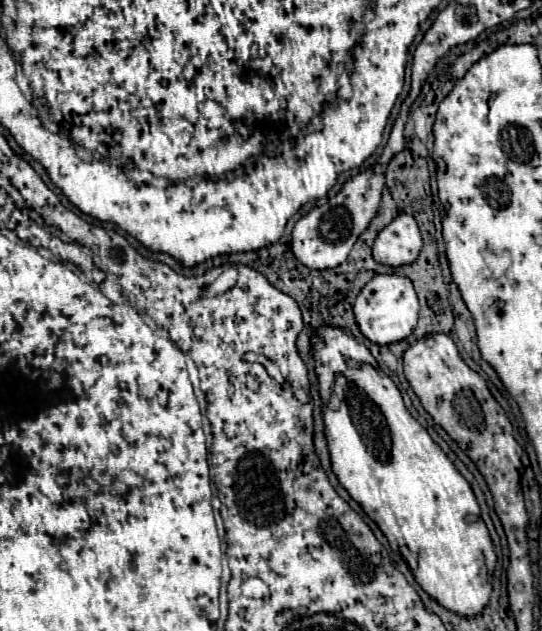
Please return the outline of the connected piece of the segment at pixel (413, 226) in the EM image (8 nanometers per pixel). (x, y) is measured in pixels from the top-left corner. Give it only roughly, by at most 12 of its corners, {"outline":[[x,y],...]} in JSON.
{"outline":[[397,214],[375,238],[373,258],[411,264],[421,250],[413,216]]}

